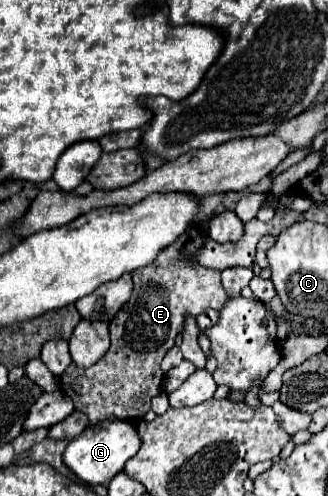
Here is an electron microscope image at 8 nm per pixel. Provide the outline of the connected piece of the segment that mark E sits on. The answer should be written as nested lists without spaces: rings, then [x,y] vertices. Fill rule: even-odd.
[[[190,225],[176,243],[168,245],[158,253],[158,257],[144,269],[138,269],[132,273],[134,279],[134,291],[130,299],[122,305],[122,309],[116,313],[116,317],[110,321],[110,349],[108,353],[94,363],[88,369],[80,369],[74,363],[60,375],[60,391],[66,393],[74,401],[74,409],[88,415],[90,425],[100,423],[106,417],[116,417],[124,421],[140,421],[150,411],[150,401],[158,393],[162,393],[164,383],[164,371],[160,369],[160,363],[166,355],[166,351],[174,345],[174,337],[182,331],[184,313],[200,315],[206,309],[220,309],[228,295],[220,283],[220,271],[210,269],[194,261],[190,255],[198,253],[206,245],[206,231],[202,225]]]

